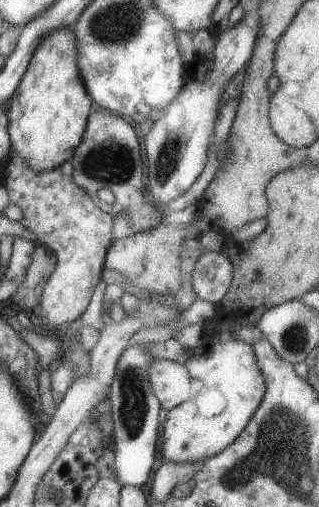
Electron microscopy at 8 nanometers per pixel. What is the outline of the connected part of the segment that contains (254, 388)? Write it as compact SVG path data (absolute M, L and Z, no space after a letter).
M234 338L194 348L183 364L190 383L189 397L168 410L160 453L164 460L186 463L206 460L236 440L260 405L266 385L251 345Z

